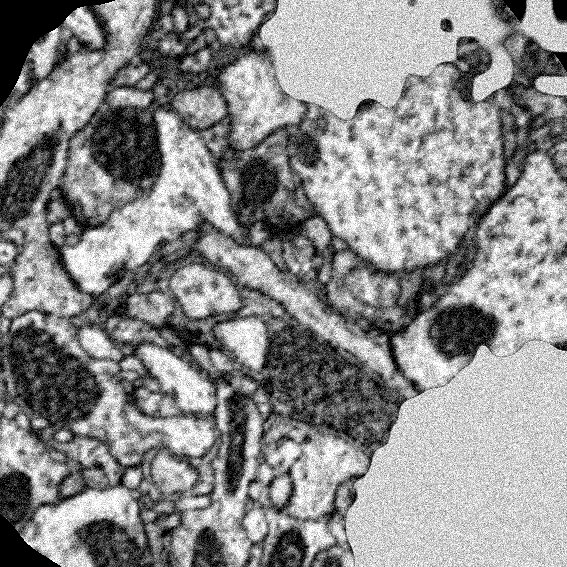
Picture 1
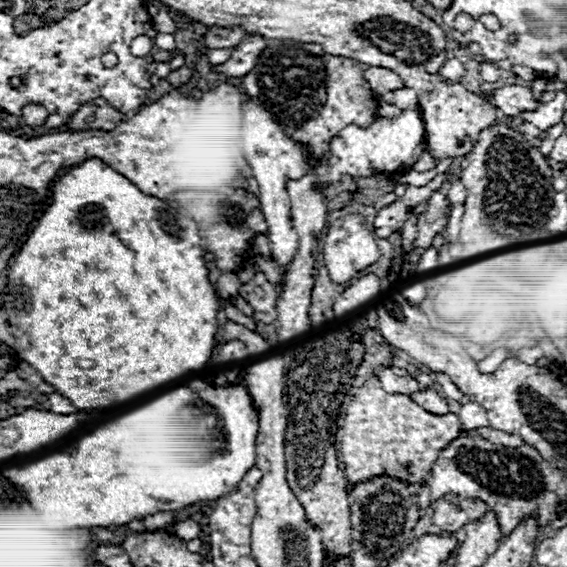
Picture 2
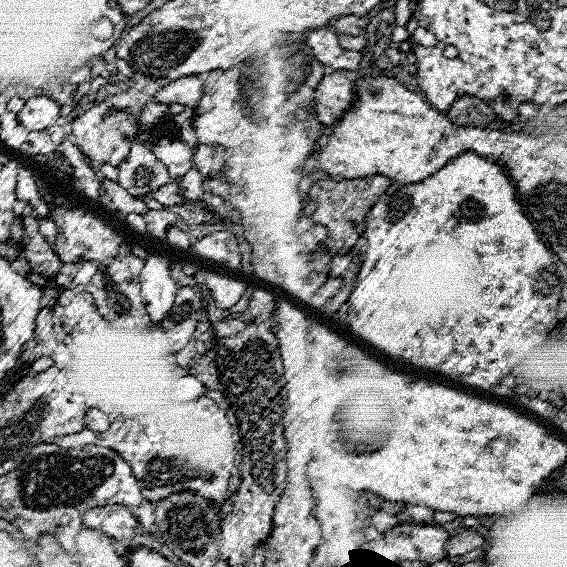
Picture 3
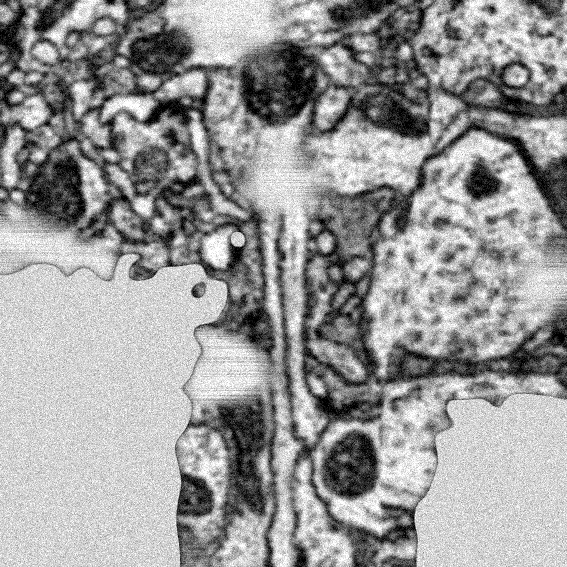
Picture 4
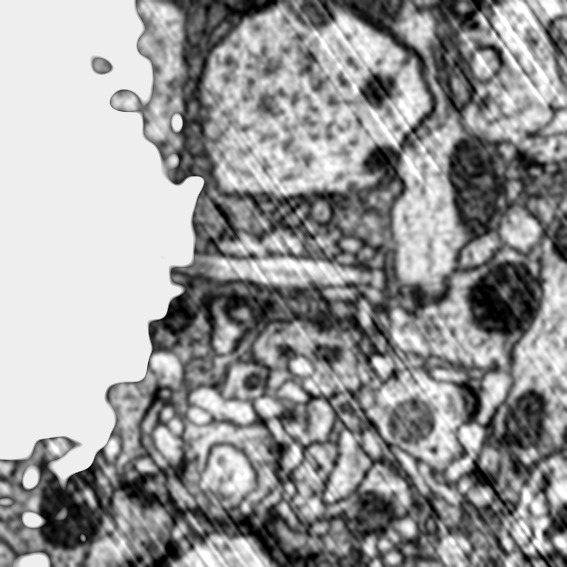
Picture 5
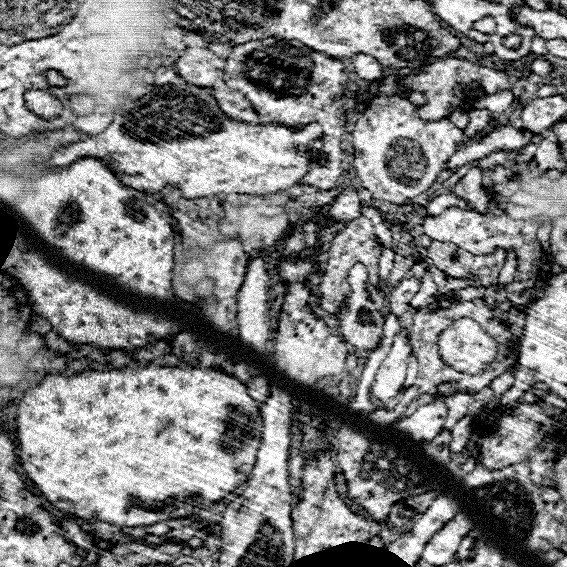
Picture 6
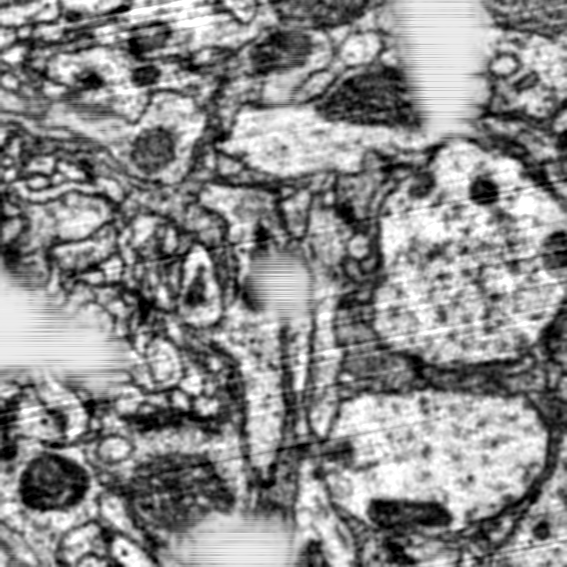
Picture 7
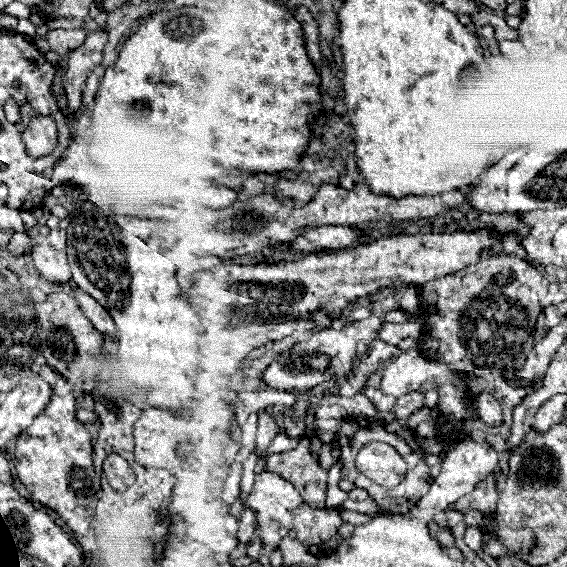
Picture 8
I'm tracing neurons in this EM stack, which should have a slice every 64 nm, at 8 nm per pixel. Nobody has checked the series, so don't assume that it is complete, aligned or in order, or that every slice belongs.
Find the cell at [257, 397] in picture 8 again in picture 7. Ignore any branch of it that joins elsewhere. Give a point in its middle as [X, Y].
[172, 239]

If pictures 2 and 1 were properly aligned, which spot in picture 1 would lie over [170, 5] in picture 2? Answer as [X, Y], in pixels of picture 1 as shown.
[150, 5]

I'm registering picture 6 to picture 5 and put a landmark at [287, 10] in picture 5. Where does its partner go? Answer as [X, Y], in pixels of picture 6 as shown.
[25, 268]

